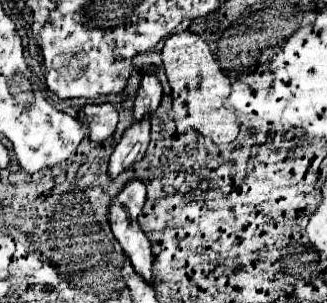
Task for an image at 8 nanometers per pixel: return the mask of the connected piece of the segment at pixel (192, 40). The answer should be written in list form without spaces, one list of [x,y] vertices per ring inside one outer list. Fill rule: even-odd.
[[[179,31],[167,37],[163,47],[163,67],[173,89],[173,117],[179,133],[199,133],[209,137],[213,143],[231,143],[237,135],[229,135],[225,131],[237,129],[233,121],[229,121],[225,113],[225,99],[231,93],[229,77],[219,69],[217,61],[211,55],[209,45],[191,31]]]

